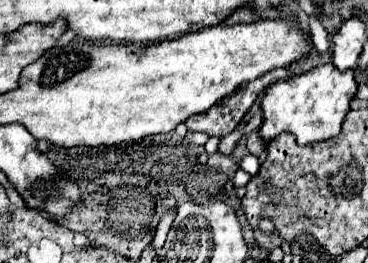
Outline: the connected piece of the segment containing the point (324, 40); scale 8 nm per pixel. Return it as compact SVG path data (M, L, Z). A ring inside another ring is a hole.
M309 16L310 32L315 48L319 52L327 52L331 47L329 33L325 30L320 22L320 16Z

